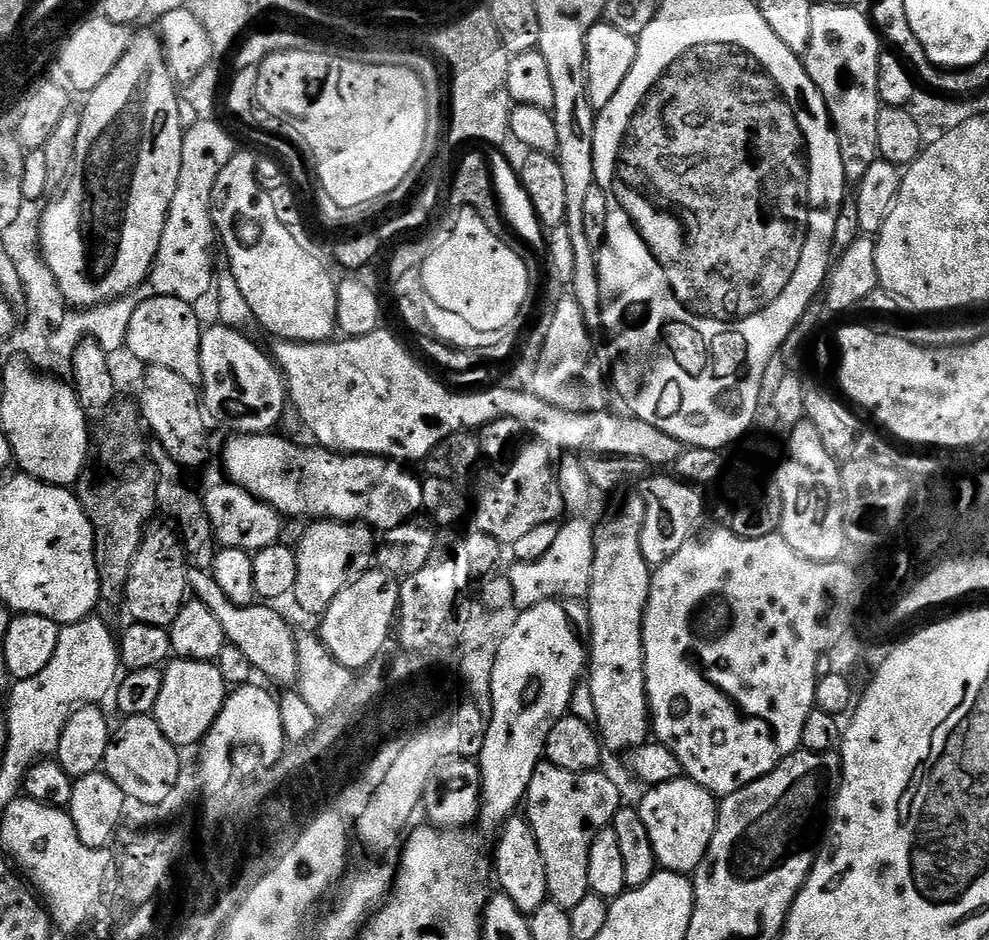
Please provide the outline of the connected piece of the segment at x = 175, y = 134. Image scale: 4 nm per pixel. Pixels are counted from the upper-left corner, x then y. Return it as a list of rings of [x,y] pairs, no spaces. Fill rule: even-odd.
[[[155,31],[140,34],[138,32],[133,35],[130,46],[126,54],[122,54],[118,66],[114,66],[114,70],[110,70],[110,74],[106,74],[106,78],[98,82],[93,92],[87,93],[88,105],[80,112],[82,130],[78,130],[78,146],[74,146],[74,162],[62,188],[64,193],[57,200],[49,199],[43,205],[40,220],[39,252],[50,274],[57,280],[65,303],[73,309],[96,308],[99,304],[118,299],[119,296],[129,295],[148,279],[148,273],[152,271],[152,263],[158,254],[158,242],[162,242],[162,230],[166,226],[166,214],[170,210],[170,202],[174,202],[174,190],[178,190],[178,174],[182,170],[182,142],[186,130],[178,120],[179,98],[177,81],[172,79],[168,59],[164,57],[163,43]]]

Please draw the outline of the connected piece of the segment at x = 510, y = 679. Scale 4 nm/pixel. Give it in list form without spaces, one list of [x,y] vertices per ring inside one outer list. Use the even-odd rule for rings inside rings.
[[[579,599],[543,600],[519,613],[517,621],[510,629],[510,634],[506,635],[498,646],[490,699],[492,716],[490,712],[484,730],[484,745],[478,757],[480,765],[478,825],[480,824],[482,831],[495,833],[519,809],[516,807],[519,804],[521,807],[525,803],[530,778],[534,778],[534,770],[541,764],[544,756],[546,738],[550,730],[554,730],[554,722],[558,722],[569,711],[576,685],[581,683],[585,675],[590,652],[586,647],[585,637],[583,640],[580,632],[587,633],[589,628],[588,609]]]

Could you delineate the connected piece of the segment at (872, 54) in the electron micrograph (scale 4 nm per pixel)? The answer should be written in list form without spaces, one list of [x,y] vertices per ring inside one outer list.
[[[834,2],[828,4],[813,3],[810,10],[810,46],[804,51],[803,61],[804,68],[810,74],[810,78],[814,82],[814,86],[818,86],[818,90],[822,94],[822,98],[828,107],[828,117],[832,120],[832,126],[836,129],[836,137],[838,138],[838,146],[842,154],[842,166],[844,167],[844,179],[848,182],[858,182],[866,174],[866,170],[870,170],[870,166],[874,166],[874,162],[880,159],[880,151],[878,150],[878,114],[882,107],[880,95],[878,94],[878,62],[882,55],[881,37],[878,35],[871,19],[867,15],[863,16],[860,8],[847,8],[846,6],[838,6]]]

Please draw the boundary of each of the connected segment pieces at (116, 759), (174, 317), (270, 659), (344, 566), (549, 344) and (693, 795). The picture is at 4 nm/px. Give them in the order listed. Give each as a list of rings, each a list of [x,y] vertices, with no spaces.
[[[130,716],[123,723],[120,729],[117,727],[112,733],[103,771],[123,790],[125,796],[138,798],[143,803],[159,804],[175,790],[182,765],[181,753],[176,745],[169,742],[166,734],[162,734],[155,716]]]
[[[152,296],[142,301],[138,310],[134,310],[134,318],[130,318],[127,355],[141,360],[144,366],[166,366],[166,370],[174,370],[186,382],[199,385],[202,323],[196,317],[196,310],[193,305],[169,296]]]
[[[189,569],[188,572],[188,584],[191,593],[195,596],[195,599],[200,600],[203,604],[209,607],[210,612],[214,614],[218,622],[222,623],[222,630],[224,632],[225,639],[232,645],[238,646],[238,650],[244,651],[246,658],[250,659],[252,665],[255,666],[257,673],[262,677],[266,676],[268,679],[282,685],[282,688],[290,688],[293,687],[299,681],[300,671],[298,670],[298,656],[297,656],[297,646],[296,646],[296,634],[295,631],[292,632],[291,626],[288,624],[287,620],[276,610],[273,605],[264,603],[264,602],[254,602],[246,607],[240,607],[237,604],[230,602],[230,598],[226,597],[226,594],[223,593],[222,588],[218,586],[215,579],[213,579],[211,573],[209,571],[204,571],[200,569]]]
[[[318,520],[307,525],[308,529],[300,536],[300,541],[294,544],[294,551],[296,553],[296,561],[298,562],[298,578],[294,578],[294,590],[292,596],[296,604],[304,612],[309,612],[310,615],[316,616],[315,618],[323,617],[324,611],[330,606],[330,602],[334,602],[334,598],[338,598],[338,594],[342,594],[342,590],[346,590],[348,584],[352,584],[363,573],[369,571],[373,567],[374,561],[378,556],[378,540],[374,535],[371,527],[365,526],[359,522],[349,522],[346,520]]]
[[[571,294],[561,295],[558,311],[546,337],[546,346],[536,363],[536,373],[530,378],[530,391],[542,402],[571,412],[603,412],[609,407],[604,393],[606,376],[600,373],[600,364],[592,353],[593,335],[585,326],[582,310]]]
[[[687,778],[653,784],[645,792],[648,793],[638,801],[638,807],[657,865],[665,872],[695,873],[710,846],[710,838],[714,838],[717,797]]]

